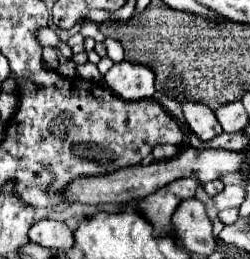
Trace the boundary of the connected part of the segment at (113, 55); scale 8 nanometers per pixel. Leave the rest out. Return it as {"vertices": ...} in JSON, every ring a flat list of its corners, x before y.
{"vertices":[[105,39,105,45,107,45,107,57,113,63,121,63,123,61,123,47,121,47,121,43,115,41,115,39]]}

